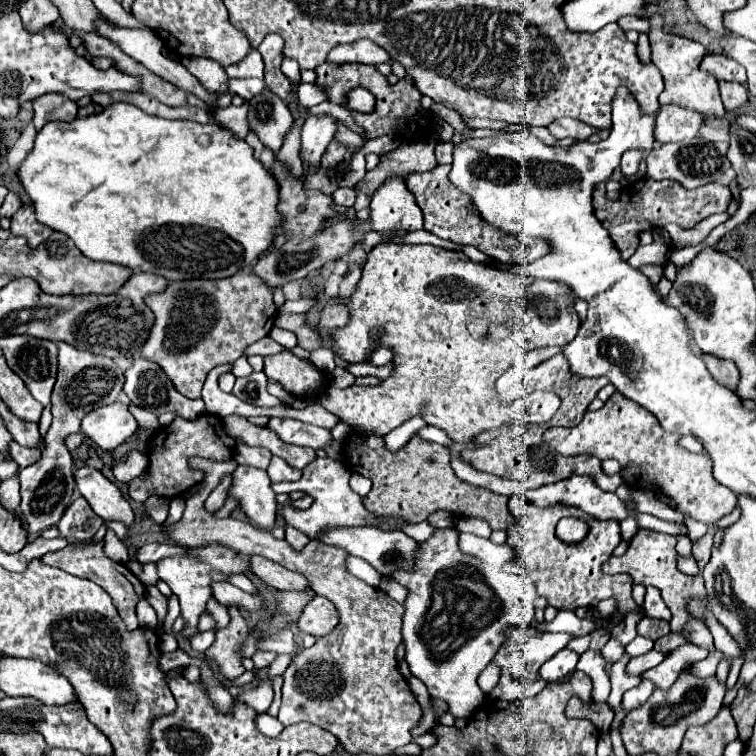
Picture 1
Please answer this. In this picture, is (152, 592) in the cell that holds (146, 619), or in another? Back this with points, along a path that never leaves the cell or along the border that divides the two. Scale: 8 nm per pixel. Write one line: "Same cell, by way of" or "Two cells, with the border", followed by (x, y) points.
Two cells, with the border (145, 598), (151, 604), (151, 607), (155, 609), (157, 617), (159, 618), (159, 621), (161, 623)

